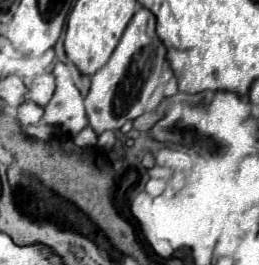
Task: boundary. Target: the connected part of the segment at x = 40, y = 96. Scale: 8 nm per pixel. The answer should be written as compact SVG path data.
M41 73L41 75L37 75L33 79L31 101L45 107L51 101L53 93L55 93L55 77L53 77L53 73Z

